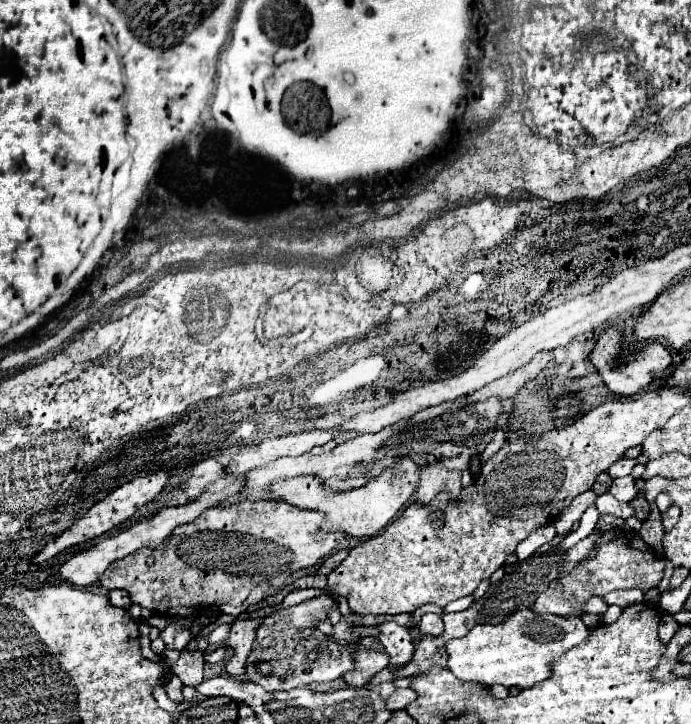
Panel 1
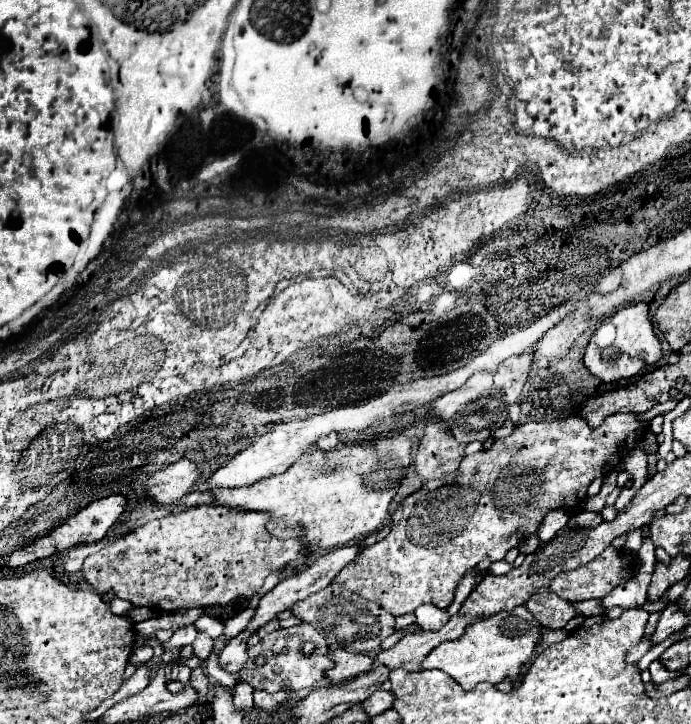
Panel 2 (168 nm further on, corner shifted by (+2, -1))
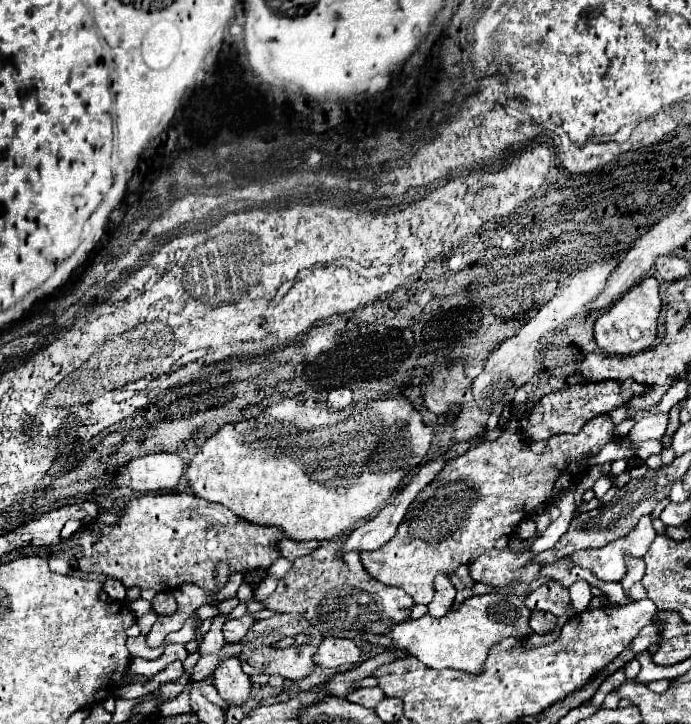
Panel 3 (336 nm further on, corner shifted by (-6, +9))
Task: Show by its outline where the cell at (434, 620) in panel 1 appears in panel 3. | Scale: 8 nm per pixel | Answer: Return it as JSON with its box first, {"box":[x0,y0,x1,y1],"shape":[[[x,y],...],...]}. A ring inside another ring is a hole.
{"box":[427,576,455,618],"shape":[[[437,576],[435,578],[435,596],[431,600],[431,604],[427,606],[429,608],[429,614],[433,618],[441,618],[447,614],[447,610],[453,606],[453,600],[455,600],[455,586],[451,584],[451,580],[447,576]]]}

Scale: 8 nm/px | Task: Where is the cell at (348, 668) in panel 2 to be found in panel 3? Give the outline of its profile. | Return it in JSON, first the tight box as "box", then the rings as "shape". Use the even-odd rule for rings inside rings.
{"box":[315,638,363,668],"shape":[[[325,638],[315,654],[315,664],[325,668],[337,668],[345,664],[357,664],[363,652],[353,640],[345,638]]]}

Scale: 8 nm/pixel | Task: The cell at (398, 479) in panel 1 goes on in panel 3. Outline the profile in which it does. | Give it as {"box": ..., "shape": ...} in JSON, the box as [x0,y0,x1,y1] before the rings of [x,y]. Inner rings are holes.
{"box":[187,392,433,540],"shape":[[[373,392],[367,394],[359,400],[353,400],[351,406],[343,412],[331,412],[329,408],[307,408],[305,404],[297,402],[295,398],[285,398],[279,404],[273,404],[265,410],[261,410],[259,416],[247,420],[247,422],[237,422],[237,424],[227,424],[223,426],[217,434],[213,434],[203,446],[201,450],[191,458],[189,468],[187,468],[187,478],[189,478],[189,486],[193,488],[195,496],[205,498],[207,502],[217,502],[223,504],[225,508],[233,510],[233,514],[237,514],[239,518],[253,522],[253,524],[275,524],[281,526],[285,536],[291,540],[331,540],[335,536],[341,536],[353,531],[358,525],[373,518],[377,514],[379,508],[383,508],[389,498],[393,496],[393,492],[399,488],[403,476],[411,470],[409,460],[415,458],[425,458],[429,446],[431,446],[431,438],[433,438],[433,430],[427,428],[427,424],[423,424],[421,414],[411,406],[411,402],[401,396],[401,394],[383,394],[383,392]]]}

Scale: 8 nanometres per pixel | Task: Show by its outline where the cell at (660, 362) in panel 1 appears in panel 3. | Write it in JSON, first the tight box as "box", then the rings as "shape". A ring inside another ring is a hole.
{"box":[595,276,661,356],"shape":[[[649,276],[627,296],[623,296],[609,312],[601,314],[595,322],[595,340],[599,348],[609,356],[631,356],[647,350],[657,340],[657,318],[661,312],[661,296],[659,296],[659,282]]]}

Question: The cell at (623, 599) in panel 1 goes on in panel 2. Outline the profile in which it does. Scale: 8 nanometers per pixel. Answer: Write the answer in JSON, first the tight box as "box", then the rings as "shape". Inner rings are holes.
{"box":[571,600,605,616],"shape":[[[601,600],[571,602],[571,606],[575,608],[575,612],[579,612],[579,614],[583,614],[583,616],[597,616],[597,614],[605,614],[605,610],[601,608]]]}

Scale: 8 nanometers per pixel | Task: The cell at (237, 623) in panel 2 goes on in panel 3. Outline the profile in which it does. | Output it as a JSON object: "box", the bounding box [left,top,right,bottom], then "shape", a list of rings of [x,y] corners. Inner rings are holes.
{"box":[255,576,277,602],"shape":[[[267,576],[261,584],[259,584],[259,588],[255,590],[255,600],[257,602],[263,602],[263,598],[267,598],[273,590],[275,590],[275,586],[277,586],[277,578],[273,578],[273,576]]]}

